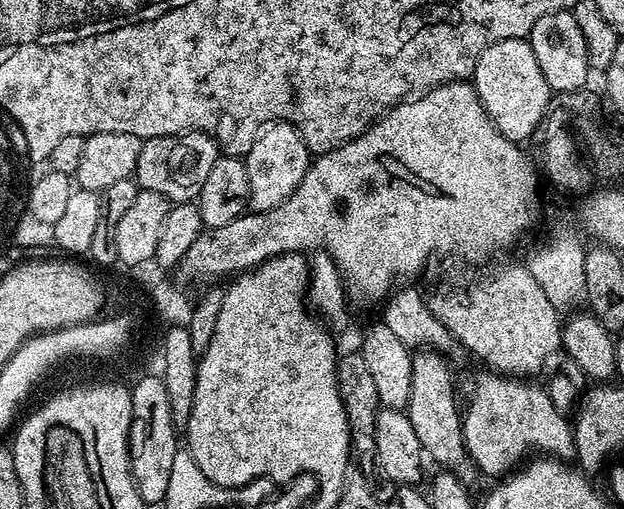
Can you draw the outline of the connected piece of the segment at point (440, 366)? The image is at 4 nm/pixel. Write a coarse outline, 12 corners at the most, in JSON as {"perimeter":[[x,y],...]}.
{"perimeter":[[412,354],[407,412],[422,454],[469,483],[444,356]]}

